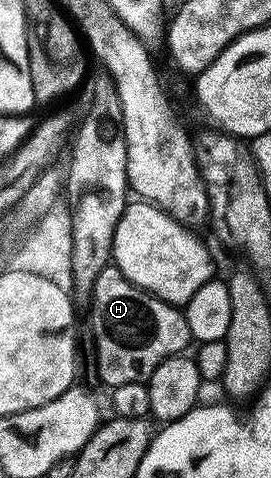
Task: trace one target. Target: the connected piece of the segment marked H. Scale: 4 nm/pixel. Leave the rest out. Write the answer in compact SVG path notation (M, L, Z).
M109 264L97 276L89 291L91 297L91 330L95 333L95 362L99 365L99 378L114 388L121 384L146 382L151 373L167 358L182 355L193 339L189 332L186 313L178 305L161 300L155 294L134 286L114 264Z

